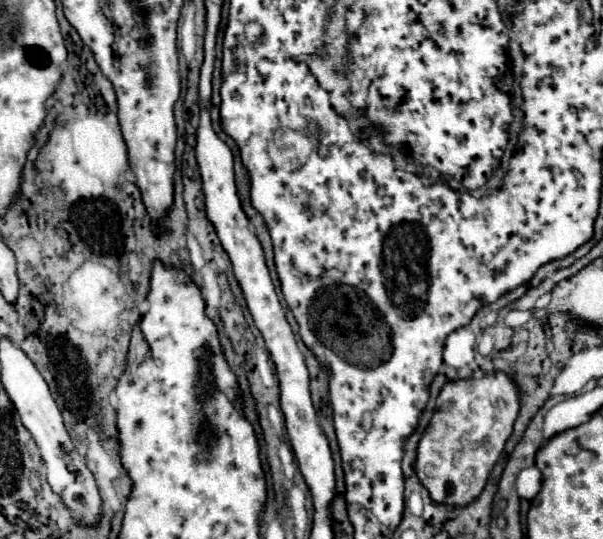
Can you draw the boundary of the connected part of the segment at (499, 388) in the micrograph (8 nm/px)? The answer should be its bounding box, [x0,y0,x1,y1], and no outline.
[417,372,519,506]

